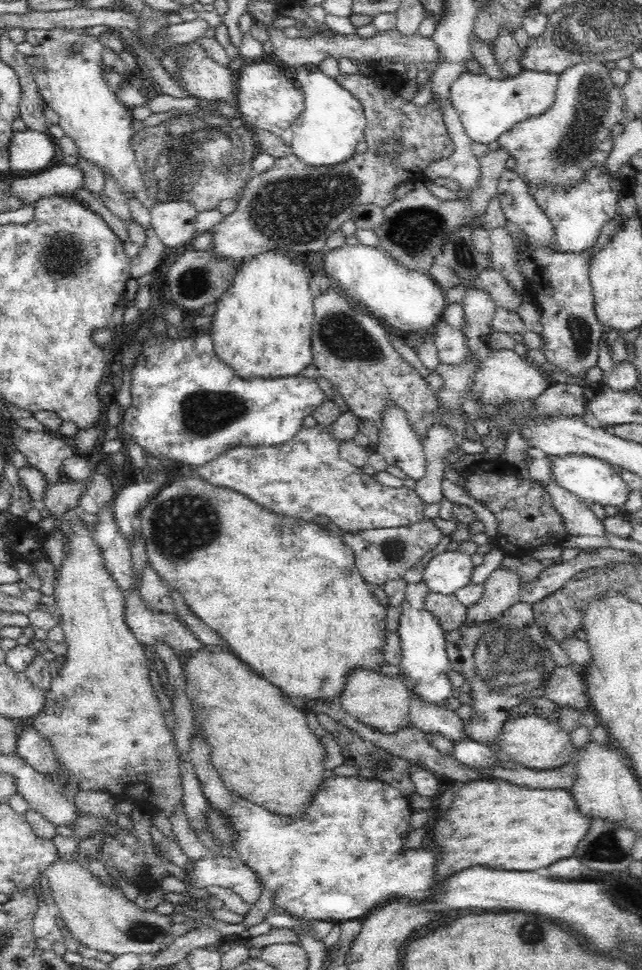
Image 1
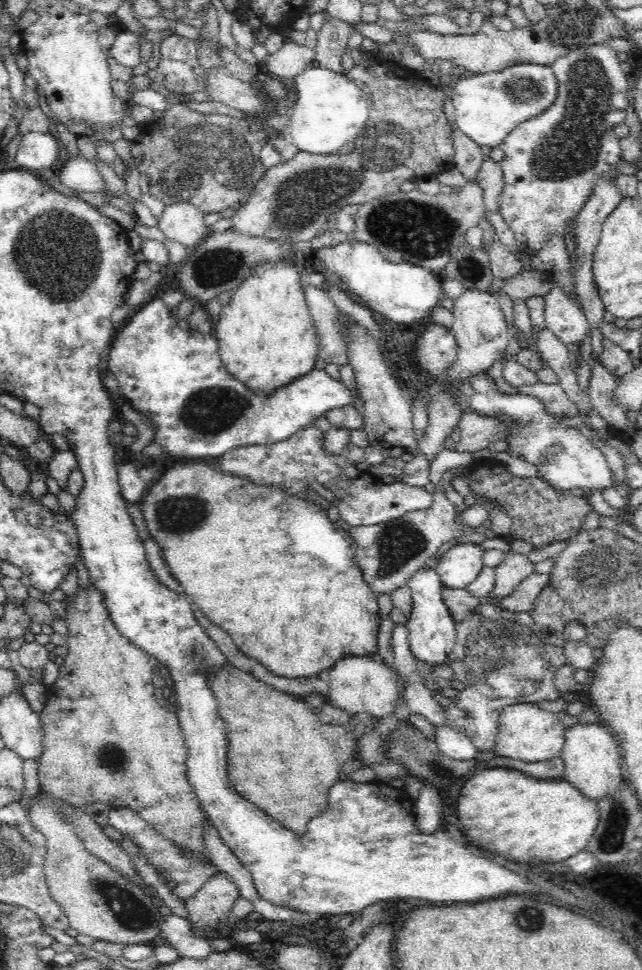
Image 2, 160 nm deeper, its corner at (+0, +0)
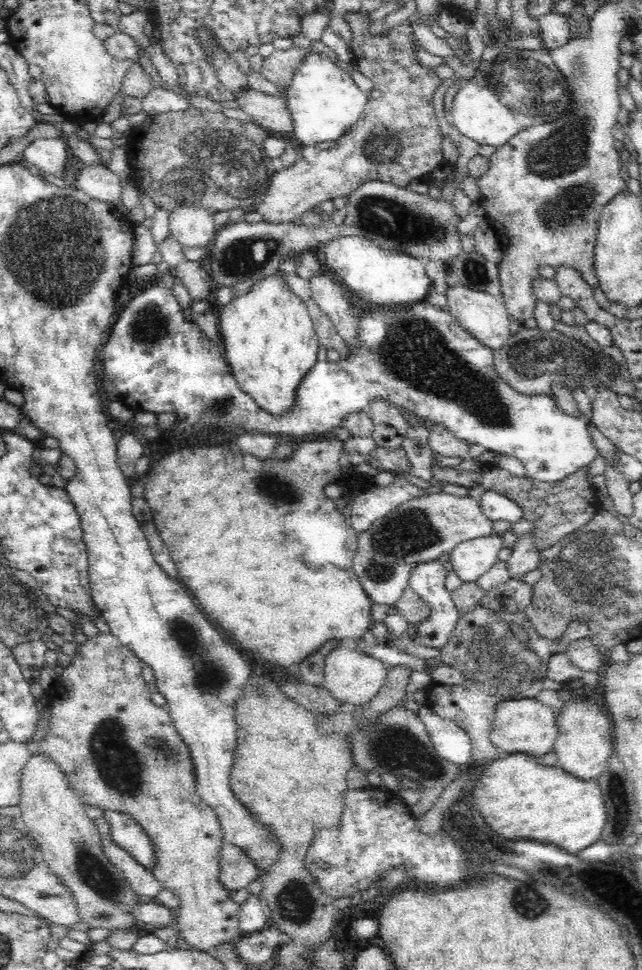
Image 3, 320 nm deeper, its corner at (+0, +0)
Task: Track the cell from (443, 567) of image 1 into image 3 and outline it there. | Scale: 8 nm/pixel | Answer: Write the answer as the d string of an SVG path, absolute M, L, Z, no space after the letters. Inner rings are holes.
M494 532L490 536L473 538L461 542L450 554L453 571L463 583L476 582L498 560L498 552L504 548L502 535Z

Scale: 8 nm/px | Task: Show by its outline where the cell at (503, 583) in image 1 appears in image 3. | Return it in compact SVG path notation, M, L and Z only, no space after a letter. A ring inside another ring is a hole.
M530 531L523 534L515 542L510 558L507 560L510 578L518 579L520 576L536 570L539 566L539 554L540 551L536 549L536 543L534 543L534 533Z

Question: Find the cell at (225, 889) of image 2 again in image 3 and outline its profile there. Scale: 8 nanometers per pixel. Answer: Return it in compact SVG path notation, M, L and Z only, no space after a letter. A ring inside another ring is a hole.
M224 843L219 852L220 855L220 883L228 889L228 893L247 888L252 881L258 880L260 871L250 861L246 851L234 846L234 844Z

